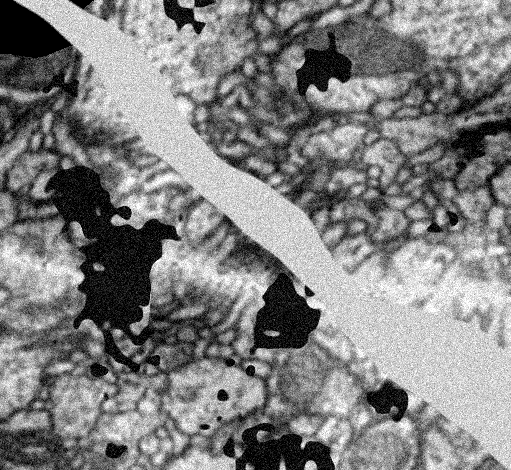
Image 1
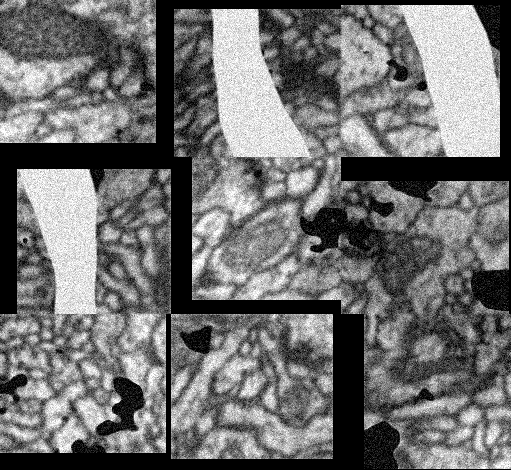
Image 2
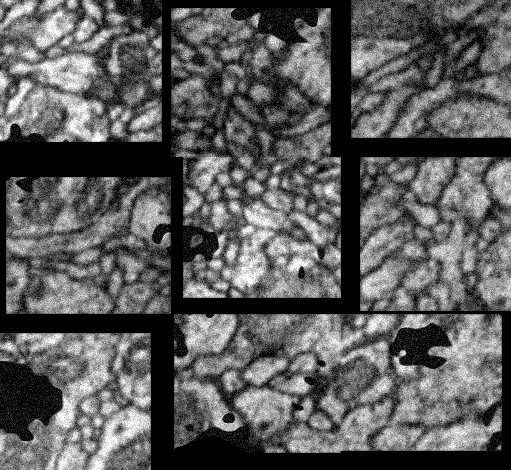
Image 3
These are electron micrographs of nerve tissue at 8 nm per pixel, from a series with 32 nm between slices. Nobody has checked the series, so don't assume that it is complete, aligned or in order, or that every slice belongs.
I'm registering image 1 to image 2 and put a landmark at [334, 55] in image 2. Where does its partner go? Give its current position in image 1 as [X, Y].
[312, 198]

